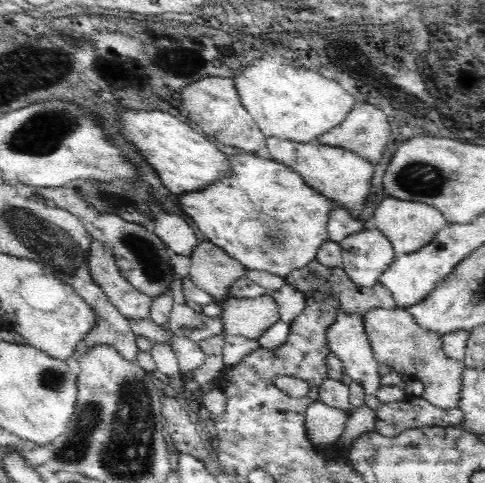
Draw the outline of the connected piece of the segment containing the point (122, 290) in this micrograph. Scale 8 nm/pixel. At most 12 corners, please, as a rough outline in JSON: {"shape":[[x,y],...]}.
{"shape":[[92,240],[89,269],[128,318],[148,318],[153,297],[134,288],[104,245]]}

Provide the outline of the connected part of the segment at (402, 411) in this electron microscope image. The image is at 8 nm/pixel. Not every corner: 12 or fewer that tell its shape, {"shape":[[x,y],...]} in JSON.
{"shape":[[407,395],[377,408],[375,431],[397,436],[424,426],[457,426],[459,407]]}

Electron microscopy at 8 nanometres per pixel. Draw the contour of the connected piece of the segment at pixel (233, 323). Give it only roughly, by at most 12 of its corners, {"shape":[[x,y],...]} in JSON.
{"shape":[[268,293],[230,297],[221,312],[225,334],[259,339],[280,321]]}

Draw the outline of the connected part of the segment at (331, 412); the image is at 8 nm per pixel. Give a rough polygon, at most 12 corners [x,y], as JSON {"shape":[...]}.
{"shape":[[317,399],[307,409],[308,439],[320,449],[346,430],[348,413]]}

